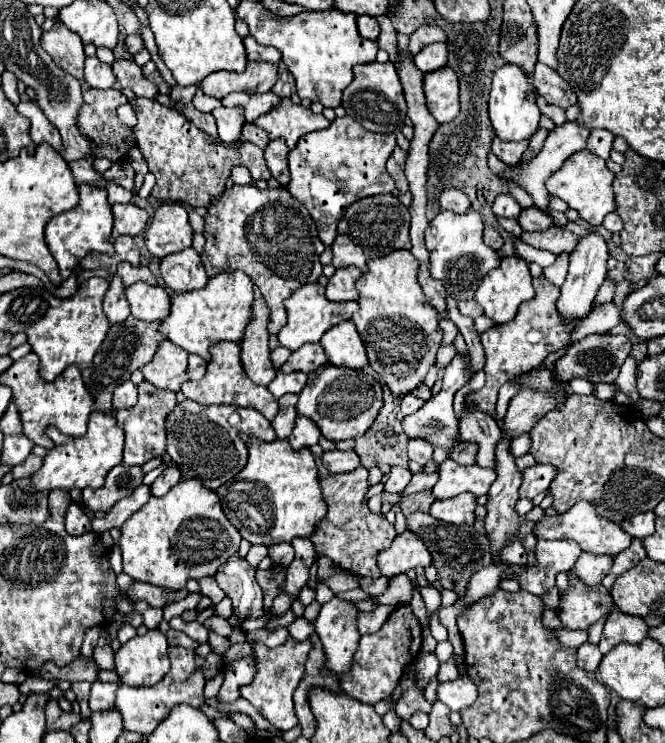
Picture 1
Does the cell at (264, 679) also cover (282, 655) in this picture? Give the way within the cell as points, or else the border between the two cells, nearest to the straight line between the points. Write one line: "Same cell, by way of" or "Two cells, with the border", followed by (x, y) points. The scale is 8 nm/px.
Same cell, by way of (272, 668)

